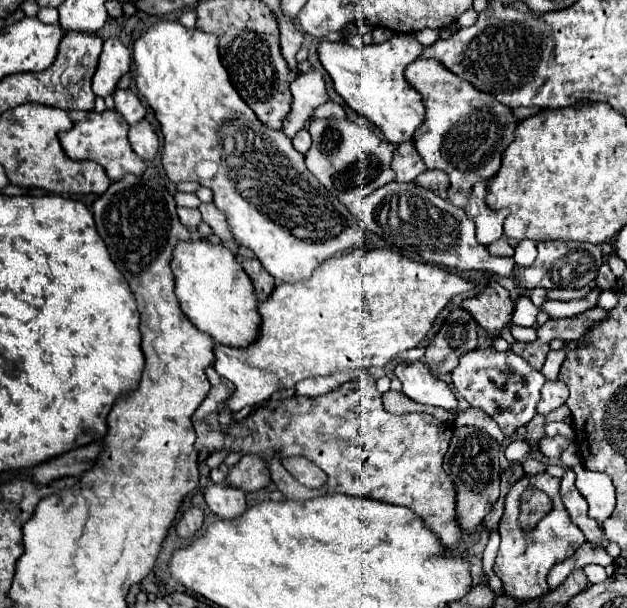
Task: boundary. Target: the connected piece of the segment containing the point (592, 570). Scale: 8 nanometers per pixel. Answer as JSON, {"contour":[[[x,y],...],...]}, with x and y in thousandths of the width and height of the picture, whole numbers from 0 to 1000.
{"contour":[[[938,928],[938,931],[931,931],[931,944],[935,944],[935,951],[938,951],[944,961],[963,957],[963,954],[970,951],[963,931],[954,931],[954,928]]]}

